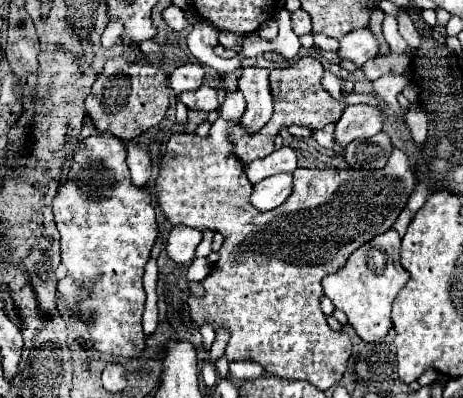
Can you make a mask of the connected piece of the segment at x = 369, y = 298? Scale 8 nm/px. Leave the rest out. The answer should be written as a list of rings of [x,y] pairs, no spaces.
[[[389,229],[387,233],[371,239],[367,245],[361,245],[349,257],[343,269],[323,279],[323,293],[333,301],[337,309],[347,315],[349,325],[365,343],[375,343],[387,335],[393,325],[391,303],[409,281],[409,273],[399,263],[399,245],[401,237],[395,229]]]

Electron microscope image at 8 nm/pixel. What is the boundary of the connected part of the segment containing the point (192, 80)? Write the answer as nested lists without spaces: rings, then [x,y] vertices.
[[[187,63],[187,65],[181,65],[177,69],[171,71],[169,75],[169,85],[171,89],[179,95],[183,91],[193,91],[193,89],[199,89],[201,83],[203,83],[203,67],[201,65],[195,65],[195,63]]]

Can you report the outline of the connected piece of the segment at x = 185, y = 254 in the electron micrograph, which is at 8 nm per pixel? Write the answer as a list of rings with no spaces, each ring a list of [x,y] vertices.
[[[175,225],[167,239],[167,253],[175,263],[191,263],[195,249],[201,243],[201,233],[187,225]]]

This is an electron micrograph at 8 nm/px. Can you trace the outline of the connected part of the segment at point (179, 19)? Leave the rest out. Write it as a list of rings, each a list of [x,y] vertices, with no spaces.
[[[169,5],[169,7],[161,13],[161,17],[163,17],[163,21],[165,21],[173,31],[181,31],[181,29],[187,27],[187,19],[185,19],[183,11],[181,11],[179,7],[175,7],[175,5]]]

